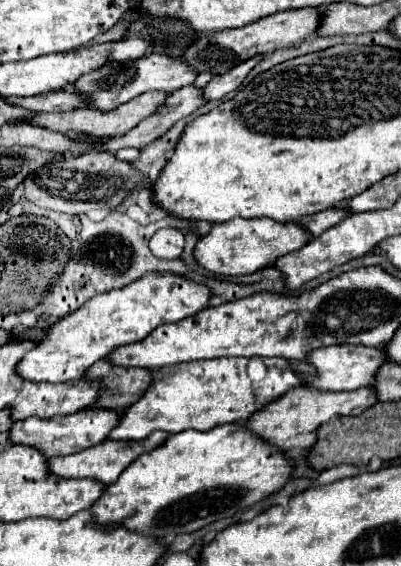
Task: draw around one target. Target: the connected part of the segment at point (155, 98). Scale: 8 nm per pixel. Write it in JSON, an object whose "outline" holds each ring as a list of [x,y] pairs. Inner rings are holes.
{"outline":[[[148,92],[148,94],[140,94],[138,98],[132,98],[130,102],[122,104],[116,110],[110,110],[106,114],[92,110],[92,108],[78,108],[78,110],[68,110],[68,112],[46,112],[46,114],[38,114],[36,118],[32,118],[30,124],[38,124],[52,132],[62,132],[62,134],[86,132],[86,134],[92,134],[98,138],[114,138],[114,136],[124,136],[128,130],[132,130],[142,120],[152,116],[166,102],[166,98],[168,98],[166,92]]]}

